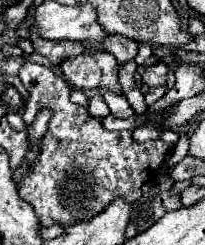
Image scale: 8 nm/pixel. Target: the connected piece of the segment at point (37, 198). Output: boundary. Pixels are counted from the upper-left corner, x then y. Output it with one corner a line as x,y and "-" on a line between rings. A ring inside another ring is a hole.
24,63
22,69
20,69
20,81
24,83
24,87
28,87
28,95
30,95
26,105
24,105
26,109
24,109
24,115
22,115
26,125
32,123
34,115
42,107
50,107
54,111
54,115
50,119
50,125
48,125
48,131
46,131
46,135
42,139
42,145
40,145
40,155
44,155
44,157
36,159
36,163
32,165
32,171
24,177
24,181
18,187
20,197
34,207
34,213
38,215
42,227
50,227
54,223
60,223
60,225
68,227
72,223
92,219
94,215
104,211
104,207
110,201
114,201
116,197
126,197
126,201
140,199
140,195
142,195
140,187
162,165
166,153
170,151
168,143
164,143
162,139
136,143
132,139
132,131
106,131
100,125
100,119
88,115
86,107
80,107
80,105
70,101
70,87
66,85
66,81
44,65

